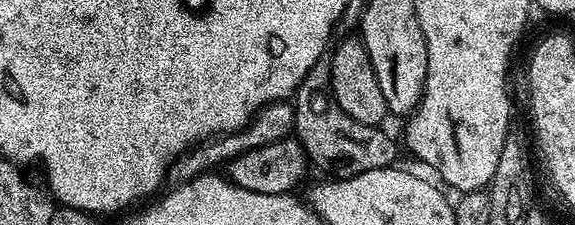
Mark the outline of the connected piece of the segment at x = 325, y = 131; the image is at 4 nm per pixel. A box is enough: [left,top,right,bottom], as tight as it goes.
[293,57,397,179]

